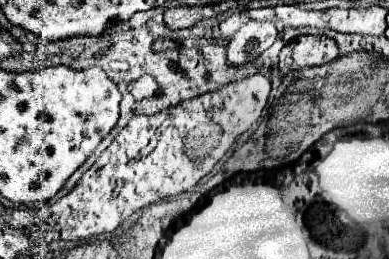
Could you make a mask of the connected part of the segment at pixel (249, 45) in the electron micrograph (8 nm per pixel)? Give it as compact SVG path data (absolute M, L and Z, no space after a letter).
M249 21L229 41L227 61L231 65L251 63L257 55L269 49L277 39L277 27L273 21Z

